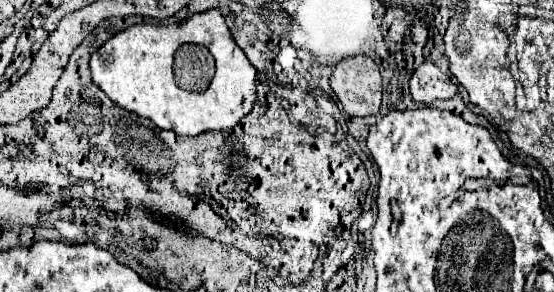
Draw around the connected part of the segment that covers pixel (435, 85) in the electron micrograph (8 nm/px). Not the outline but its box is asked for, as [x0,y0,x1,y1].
[410,62,458,104]

